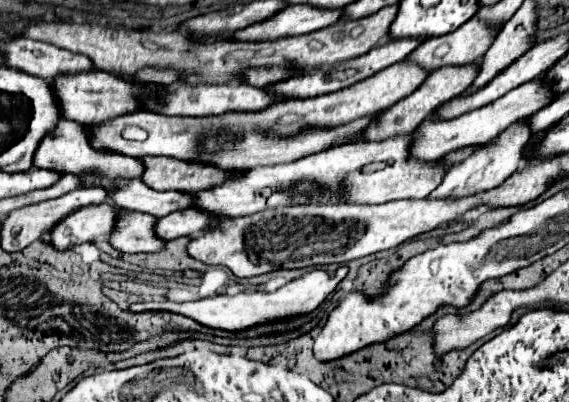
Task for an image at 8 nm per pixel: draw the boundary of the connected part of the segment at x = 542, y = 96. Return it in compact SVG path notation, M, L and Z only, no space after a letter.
M535 78L527 84L521 84L519 88L515 88L513 92L507 92L505 96L501 96L499 100L477 108L473 112L467 112L459 118L453 120L423 120L415 130L413 136L417 136L417 140L413 140L413 156L417 156L417 160L435 160L451 150L463 148L463 146L473 146L473 144L487 144L491 140L495 140L505 128L509 128L509 124L515 124L517 120L531 116L533 112L541 110L543 106L547 106L553 100L553 94L549 88L543 86L541 78Z

